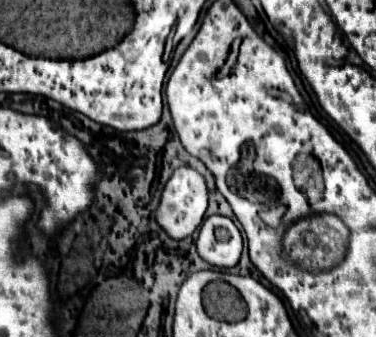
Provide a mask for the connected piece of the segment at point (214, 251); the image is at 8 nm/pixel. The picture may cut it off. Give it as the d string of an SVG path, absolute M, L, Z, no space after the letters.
M209 216L197 238L199 256L217 268L231 268L239 262L243 238L231 218Z

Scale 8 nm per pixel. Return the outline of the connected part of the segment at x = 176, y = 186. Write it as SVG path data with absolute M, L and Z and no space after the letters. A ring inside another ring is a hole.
M181 166L173 172L169 182L165 184L163 194L161 194L161 204L155 212L155 218L157 218L159 226L165 232L169 232L171 238L183 240L183 238L191 236L195 232L195 228L201 224L203 214L207 210L207 202L209 202L209 194L207 194L205 178L197 170L193 170L189 166Z

